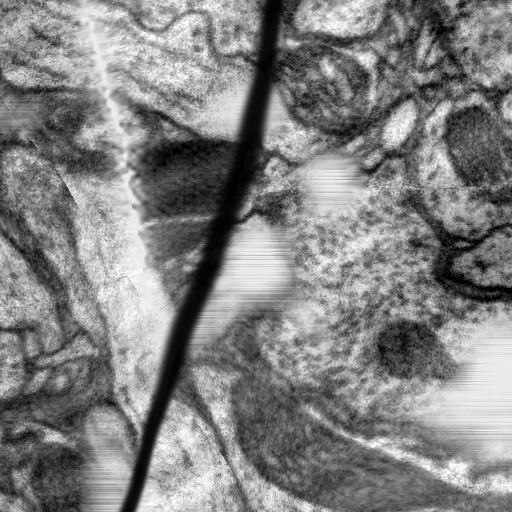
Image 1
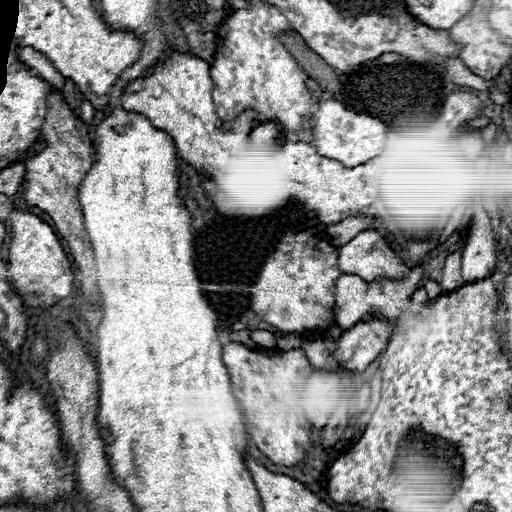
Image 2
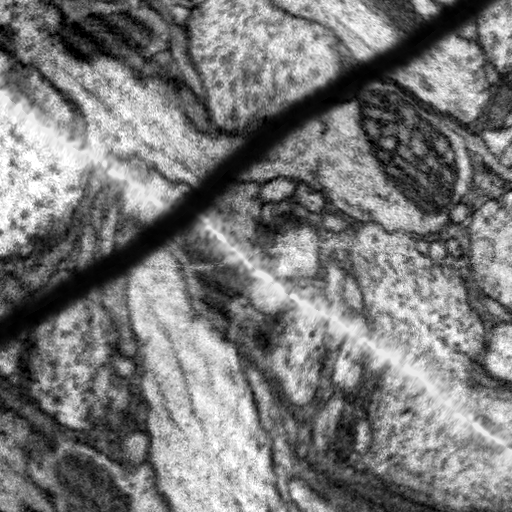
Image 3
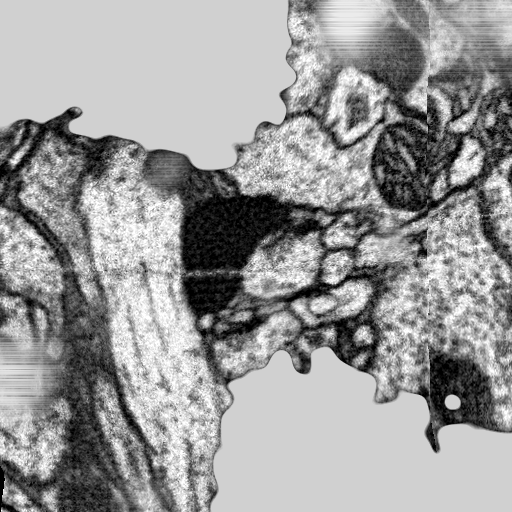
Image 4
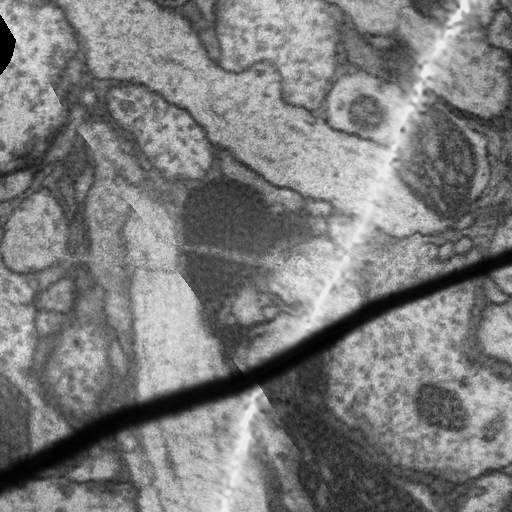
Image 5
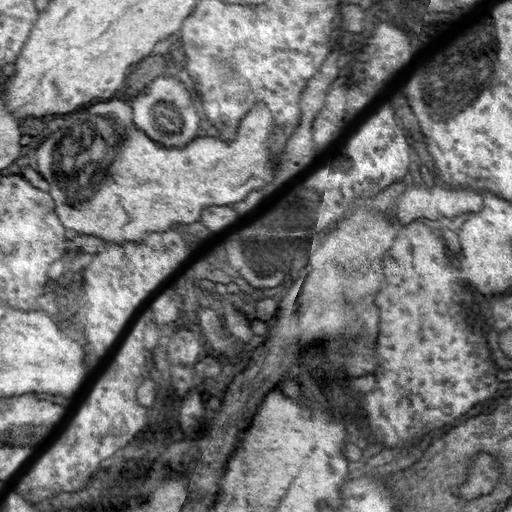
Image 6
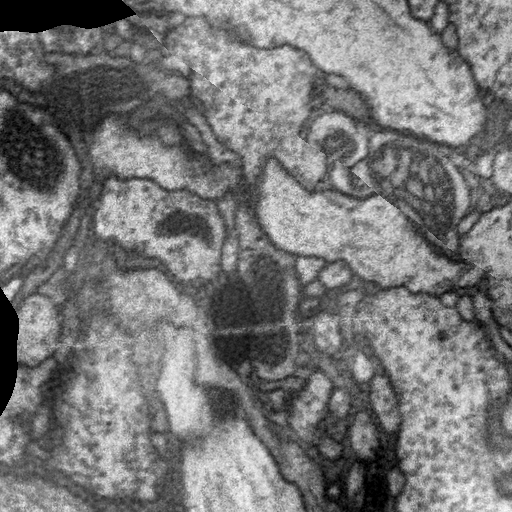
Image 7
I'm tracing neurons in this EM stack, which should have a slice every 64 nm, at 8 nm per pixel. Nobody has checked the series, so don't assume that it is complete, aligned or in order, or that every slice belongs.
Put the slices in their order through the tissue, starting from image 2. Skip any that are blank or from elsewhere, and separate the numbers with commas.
2, 4, 1, 5, 3, 7, 6

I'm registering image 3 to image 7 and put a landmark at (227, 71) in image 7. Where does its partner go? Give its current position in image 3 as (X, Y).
(250, 45)

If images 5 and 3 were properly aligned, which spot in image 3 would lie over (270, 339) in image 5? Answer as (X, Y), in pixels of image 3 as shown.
(295, 321)

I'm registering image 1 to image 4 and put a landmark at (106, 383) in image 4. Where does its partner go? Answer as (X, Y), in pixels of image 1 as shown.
(96, 388)

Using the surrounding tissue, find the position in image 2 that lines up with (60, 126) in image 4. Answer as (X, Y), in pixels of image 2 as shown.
(80, 123)

